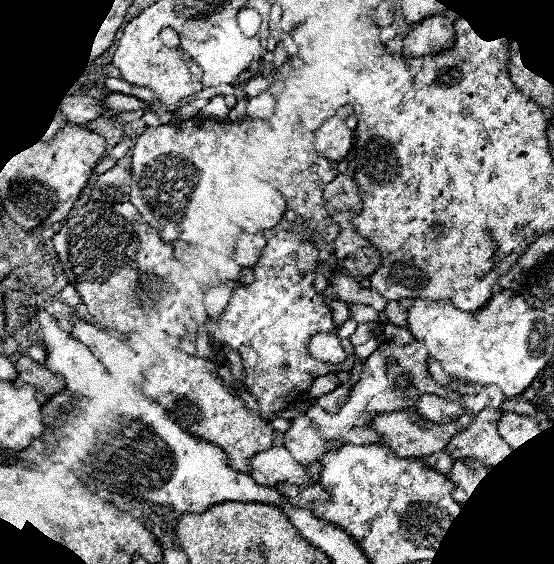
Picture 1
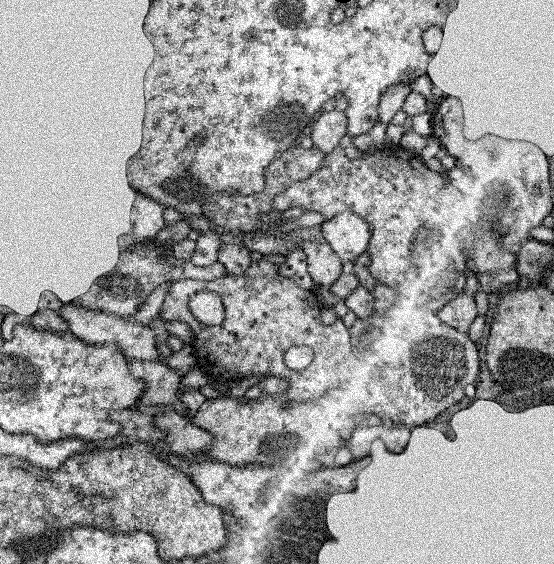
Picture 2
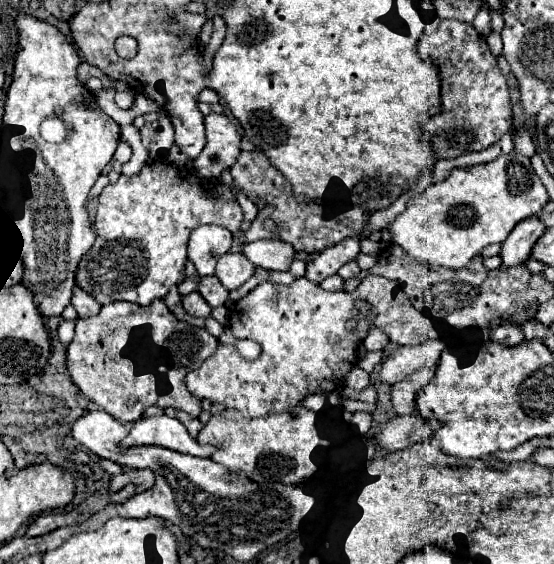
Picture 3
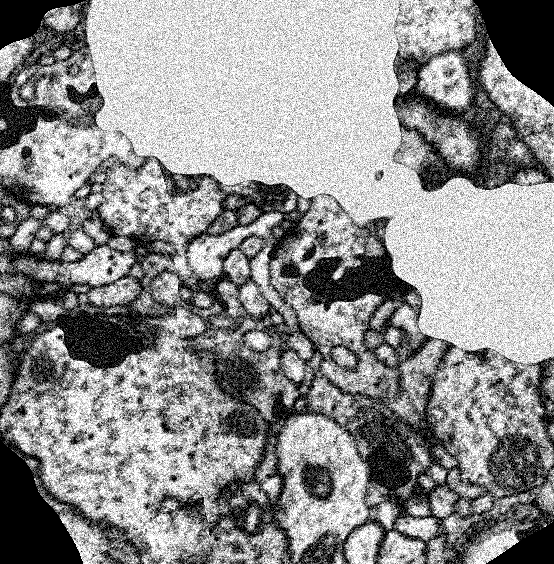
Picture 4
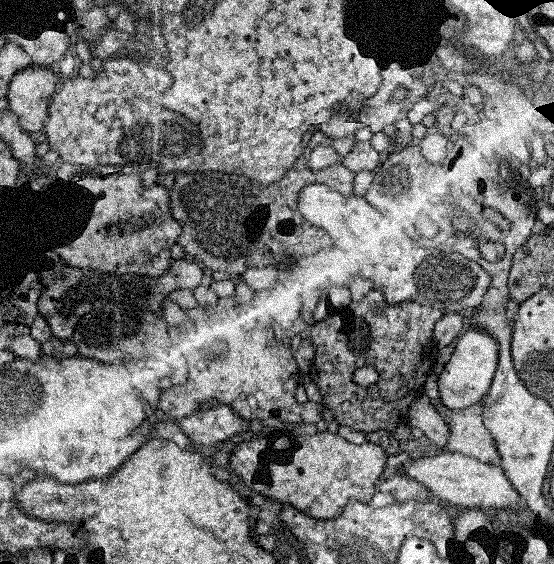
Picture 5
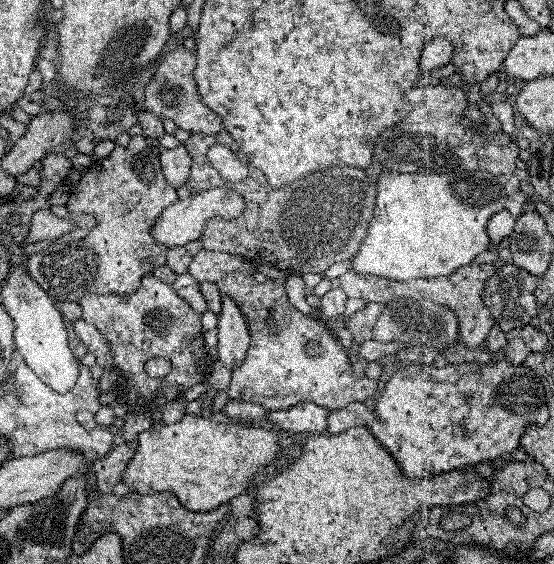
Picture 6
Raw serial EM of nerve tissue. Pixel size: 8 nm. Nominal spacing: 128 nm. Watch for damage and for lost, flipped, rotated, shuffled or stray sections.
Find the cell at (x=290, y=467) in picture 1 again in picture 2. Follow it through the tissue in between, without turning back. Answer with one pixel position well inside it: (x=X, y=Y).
(x=183, y=440)

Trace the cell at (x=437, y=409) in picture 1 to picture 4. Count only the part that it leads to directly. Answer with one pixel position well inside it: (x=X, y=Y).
(x=362, y=547)

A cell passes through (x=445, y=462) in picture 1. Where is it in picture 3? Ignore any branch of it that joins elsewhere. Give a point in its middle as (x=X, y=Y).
(x=509, y=335)

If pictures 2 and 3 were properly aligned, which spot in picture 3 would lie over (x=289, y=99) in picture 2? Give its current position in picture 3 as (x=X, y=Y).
(x=270, y=109)

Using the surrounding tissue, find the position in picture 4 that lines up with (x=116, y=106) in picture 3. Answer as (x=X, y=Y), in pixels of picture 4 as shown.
(x=39, y=224)

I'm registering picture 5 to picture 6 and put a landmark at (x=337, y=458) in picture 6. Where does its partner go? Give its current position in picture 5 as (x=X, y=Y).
(x=188, y=468)

